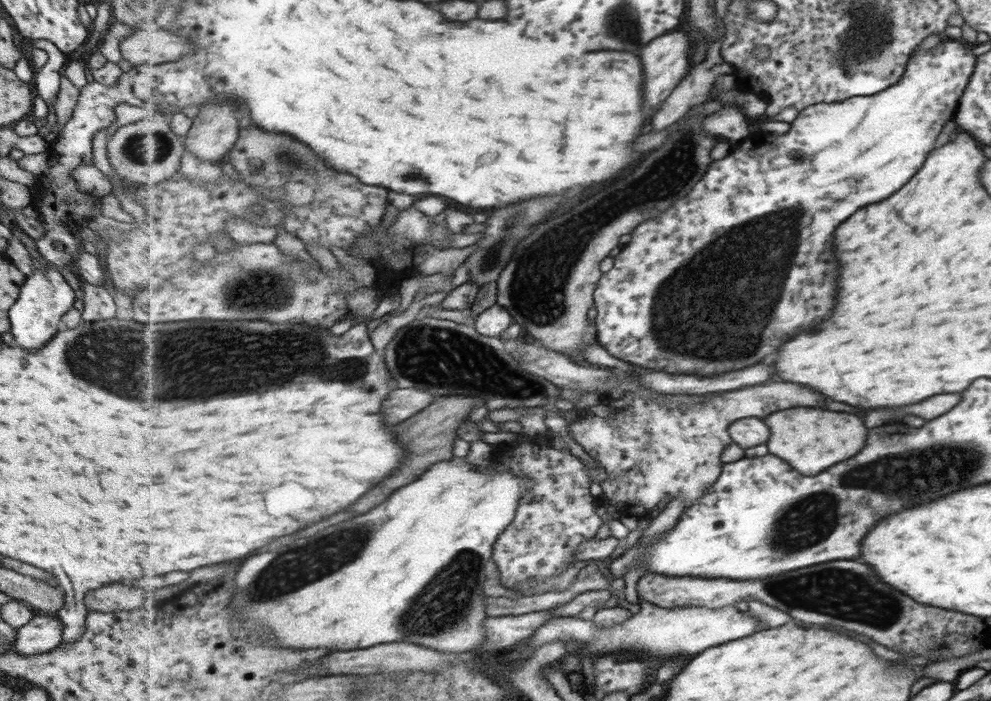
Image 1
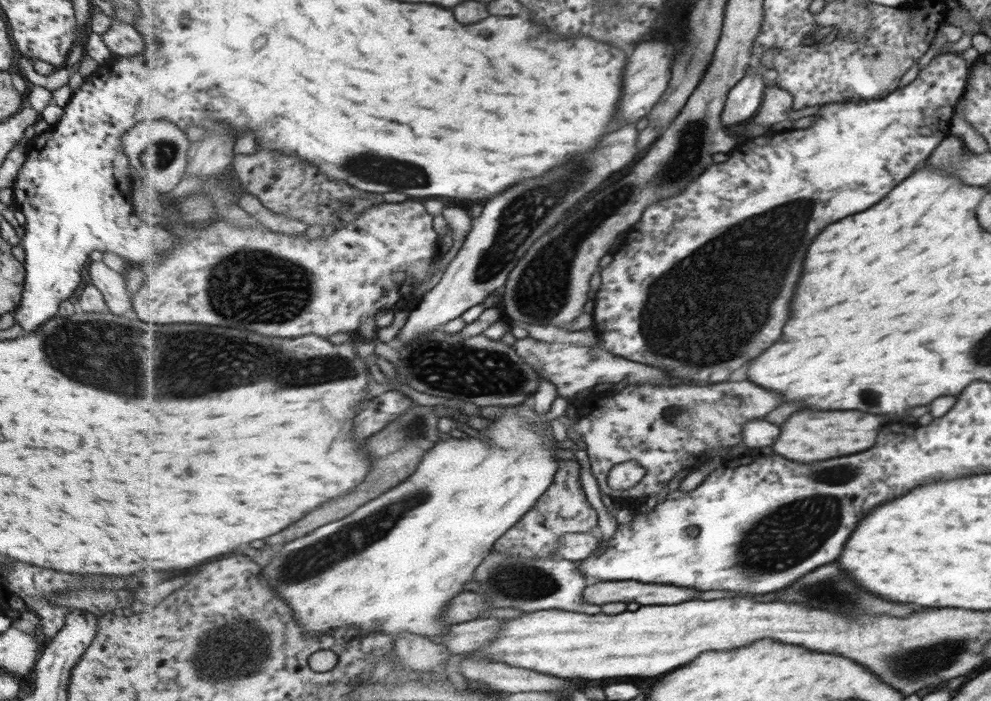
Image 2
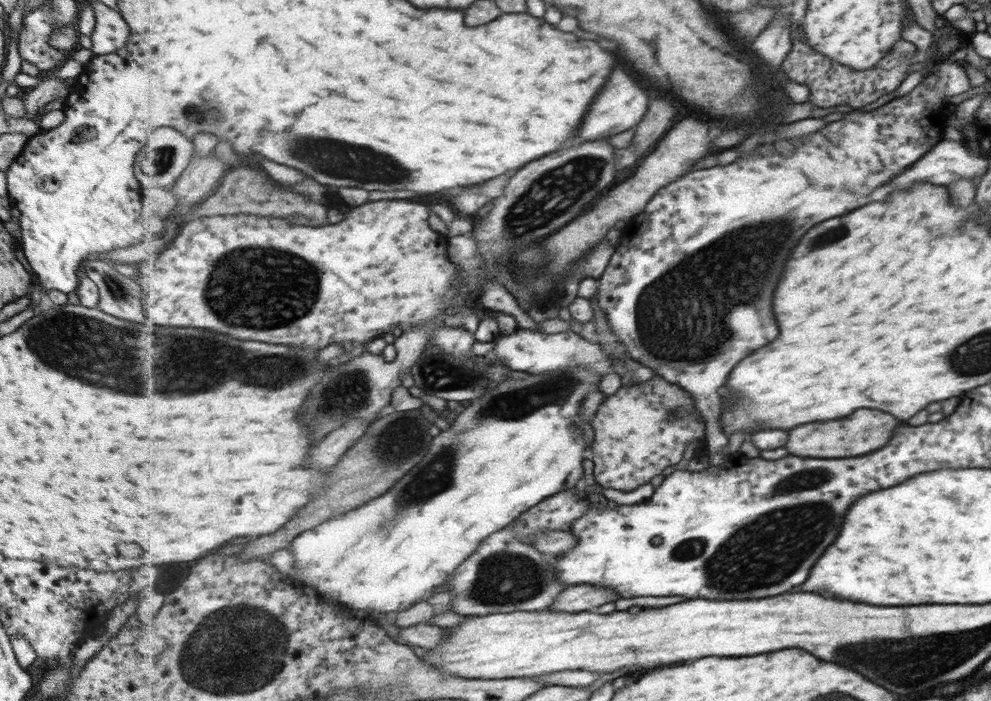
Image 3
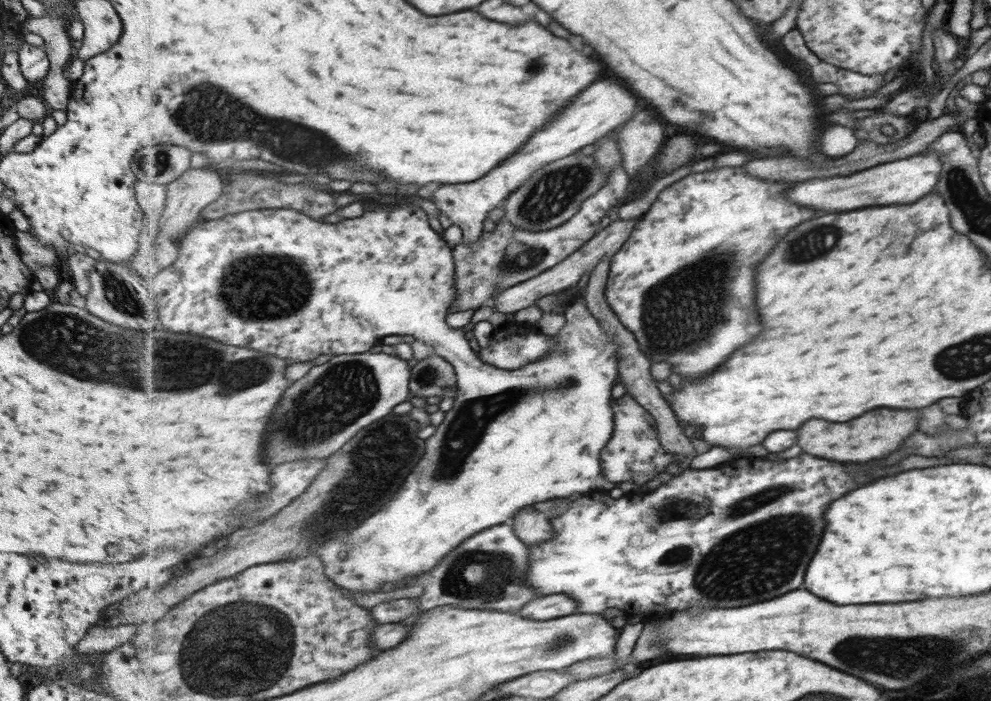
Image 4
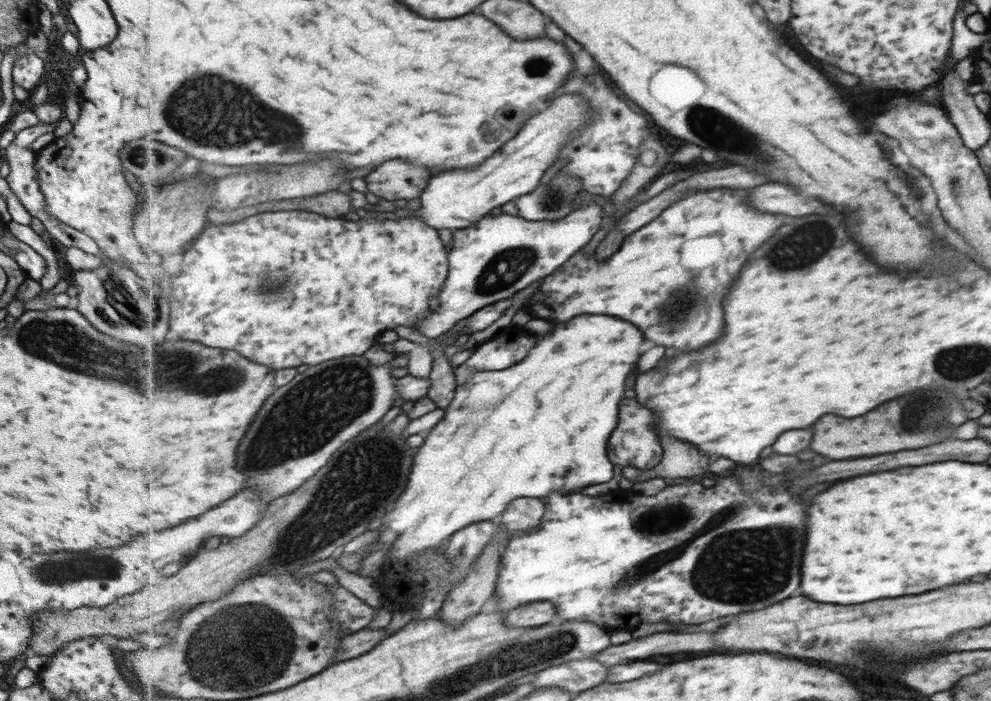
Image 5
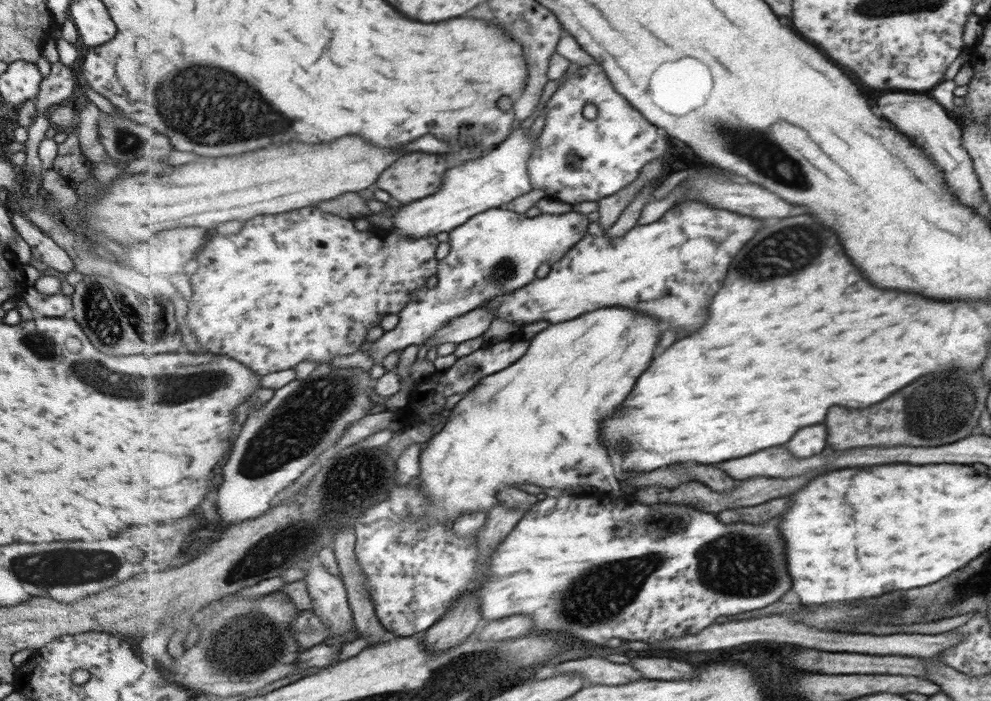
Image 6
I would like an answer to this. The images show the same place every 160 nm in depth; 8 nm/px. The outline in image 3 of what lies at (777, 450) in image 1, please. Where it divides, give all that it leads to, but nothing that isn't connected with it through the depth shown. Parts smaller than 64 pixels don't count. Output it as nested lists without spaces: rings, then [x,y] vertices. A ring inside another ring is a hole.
[[[858,410],[858,414],[850,414],[850,418],[842,418],[838,422],[810,422],[806,426],[798,426],[798,430],[790,432],[790,446],[786,446],[796,456],[806,458],[848,458],[862,456],[872,450],[888,444],[890,432],[896,428],[898,420],[880,410]]]

